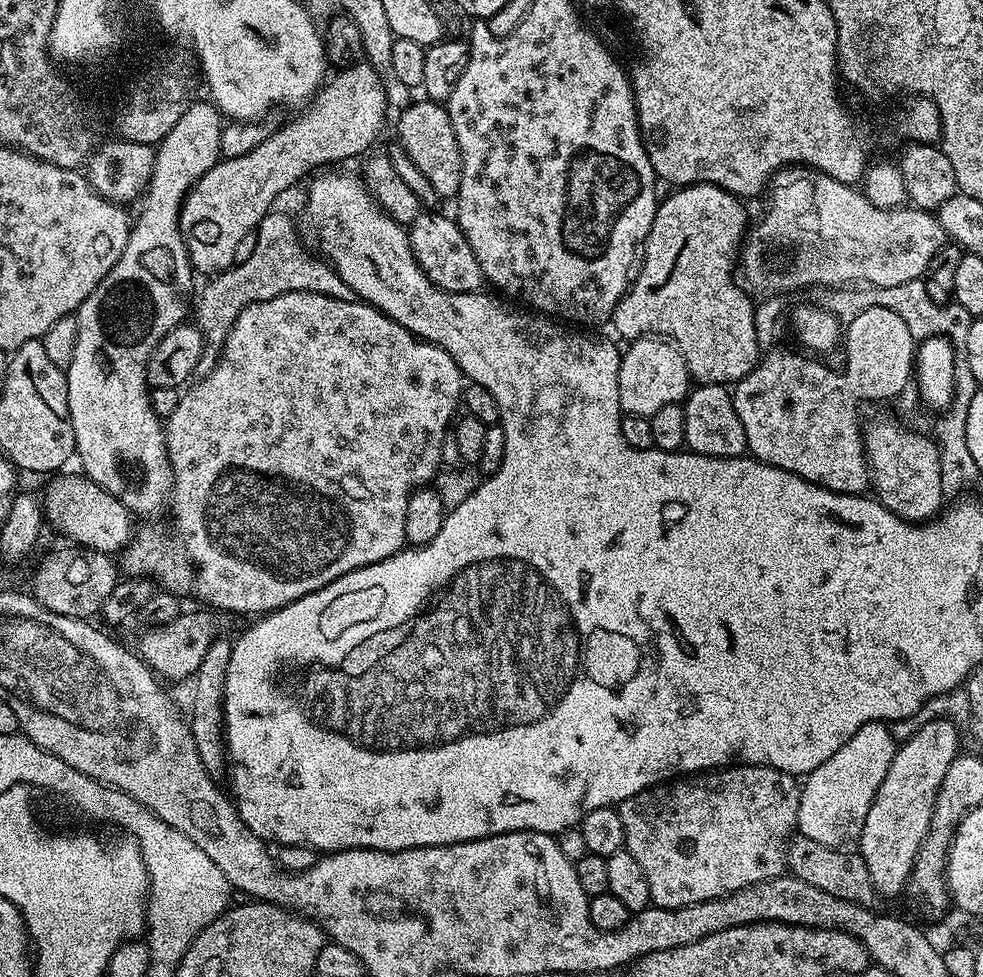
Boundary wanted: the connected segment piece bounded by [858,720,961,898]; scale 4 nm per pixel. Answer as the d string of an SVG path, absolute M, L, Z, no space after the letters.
M935 720L922 726L912 737L897 747L886 778L874 794L872 805L865 816L858 835L858 851L870 870L877 897L896 896L908 887L914 858L920 849L938 798L938 786L950 770L950 762L961 751L957 725L950 720Z

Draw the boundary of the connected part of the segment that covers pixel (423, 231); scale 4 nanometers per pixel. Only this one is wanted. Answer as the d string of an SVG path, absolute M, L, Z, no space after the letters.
M436 210L421 211L420 217L407 229L418 266L432 284L447 292L481 291L485 278L478 266L478 258L474 258L474 250L470 250L470 242L466 242L466 234L462 234L451 215L439 216L438 213Z

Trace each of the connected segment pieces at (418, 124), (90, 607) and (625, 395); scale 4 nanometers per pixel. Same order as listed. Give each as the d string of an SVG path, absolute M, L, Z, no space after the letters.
M420 98L403 109L399 116L400 121L396 124L399 147L410 154L410 162L426 174L430 186L434 186L440 197L454 198L458 194L458 186L462 186L462 154L458 150L458 138L454 138L454 126L447 107L435 100Z
M64 547L68 548L60 548L57 552L50 553L37 568L32 578L30 594L47 612L92 618L95 612L97 615L103 609L106 598L110 598L110 590L114 590L118 583L117 561L109 553L99 552L93 548Z
M641 338L623 349L618 370L620 411L651 418L662 406L679 404L690 391L688 367L679 348L664 338Z

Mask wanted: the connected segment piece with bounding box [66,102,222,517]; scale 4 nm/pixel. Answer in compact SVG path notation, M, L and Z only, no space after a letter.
M193 102L185 107L182 118L178 118L178 122L174 122L174 130L170 130L170 134L166 134L166 138L162 138L159 144L155 145L156 157L154 158L153 172L149 179L147 191L142 196L144 205L140 208L140 213L134 216L134 223L131 225L128 234L128 245L126 250L122 250L122 258L118 258L118 262L106 274L106 278L102 278L102 282L98 282L98 286L90 294L90 298L86 298L86 302L82 302L82 306L75 313L78 322L78 346L74 346L74 362L70 362L70 366L66 369L68 378L68 405L70 406L70 418L74 426L74 438L76 439L76 456L82 467L83 475L94 481L98 486L105 488L110 494L114 494L114 498L118 498L118 502L122 502L128 507L128 511L140 516L156 516L160 511L167 509L170 504L172 494L172 485L174 477L172 467L168 461L168 447L164 441L164 424L161 417L154 414L152 403L148 397L150 391L148 379L146 378L146 370L150 358L154 354L154 350L158 346L158 342L162 342L162 338L166 338L166 334L170 334L170 330L174 330L185 319L184 316L189 315L190 301L192 296L192 276L194 277L194 269L192 263L188 261L188 251L184 245L184 239L180 233L180 207L184 205L184 199L188 196L188 192L202 178L202 174L206 174L221 159L220 155L220 129L222 127L222 113L217 110L215 104L205 102Z

